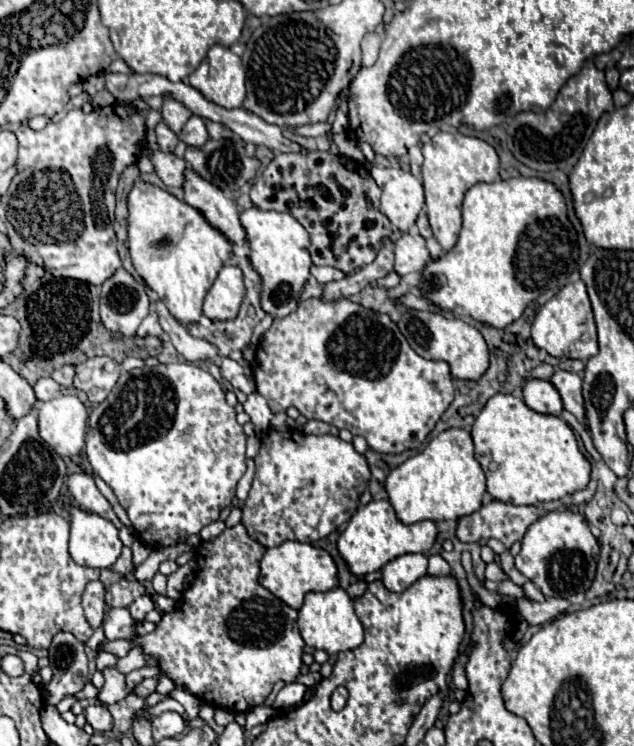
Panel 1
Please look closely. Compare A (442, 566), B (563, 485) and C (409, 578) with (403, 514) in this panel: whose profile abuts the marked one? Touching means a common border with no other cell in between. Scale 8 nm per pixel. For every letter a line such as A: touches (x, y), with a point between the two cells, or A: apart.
A: apart
B: touches (477, 460)
C: apart

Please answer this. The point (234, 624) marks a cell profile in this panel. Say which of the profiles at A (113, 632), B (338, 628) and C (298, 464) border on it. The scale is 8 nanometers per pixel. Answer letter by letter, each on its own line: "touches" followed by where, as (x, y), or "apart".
A: touches (120, 638)
B: touches (298, 629)
C: touches (252, 537)

